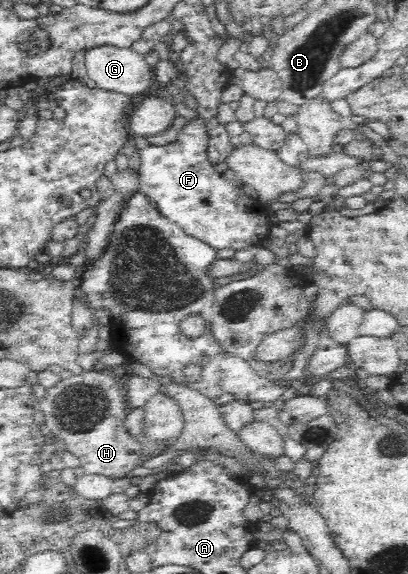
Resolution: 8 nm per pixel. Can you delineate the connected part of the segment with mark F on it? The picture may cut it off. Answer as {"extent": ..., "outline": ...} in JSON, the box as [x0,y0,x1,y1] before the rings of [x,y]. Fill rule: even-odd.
{"extent":[136,119,273,251],"outline":[[[199,119],[186,124],[175,144],[167,146],[148,145],[140,153],[140,168],[136,191],[146,196],[151,208],[167,221],[175,223],[193,238],[205,241],[214,249],[234,249],[240,251],[250,245],[262,244],[269,236],[269,228],[273,224],[272,215],[267,205],[262,205],[258,198],[247,196],[240,187],[230,182],[223,174],[216,171],[213,163],[206,157],[206,132],[200,126]]]}

